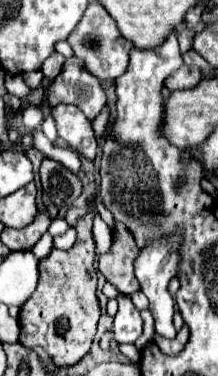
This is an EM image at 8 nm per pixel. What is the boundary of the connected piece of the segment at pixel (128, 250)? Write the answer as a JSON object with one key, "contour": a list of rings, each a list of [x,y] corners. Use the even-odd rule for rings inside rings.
{"contour":[[[115,221],[113,245],[107,253],[103,253],[99,257],[99,271],[123,295],[129,295],[139,289],[139,283],[133,275],[133,261],[137,257],[137,251],[139,251],[139,247],[137,247],[131,231],[127,227],[123,227],[123,223]]]}

